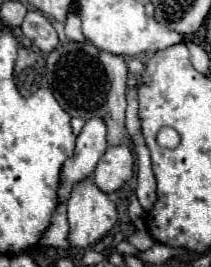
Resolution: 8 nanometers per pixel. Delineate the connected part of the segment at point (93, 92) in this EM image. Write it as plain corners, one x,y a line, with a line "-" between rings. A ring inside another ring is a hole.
67,42
47,56
47,74
55,100
71,118
101,118
107,124
107,144
123,144
125,130
125,90
127,62
119,54
95,48
89,42

